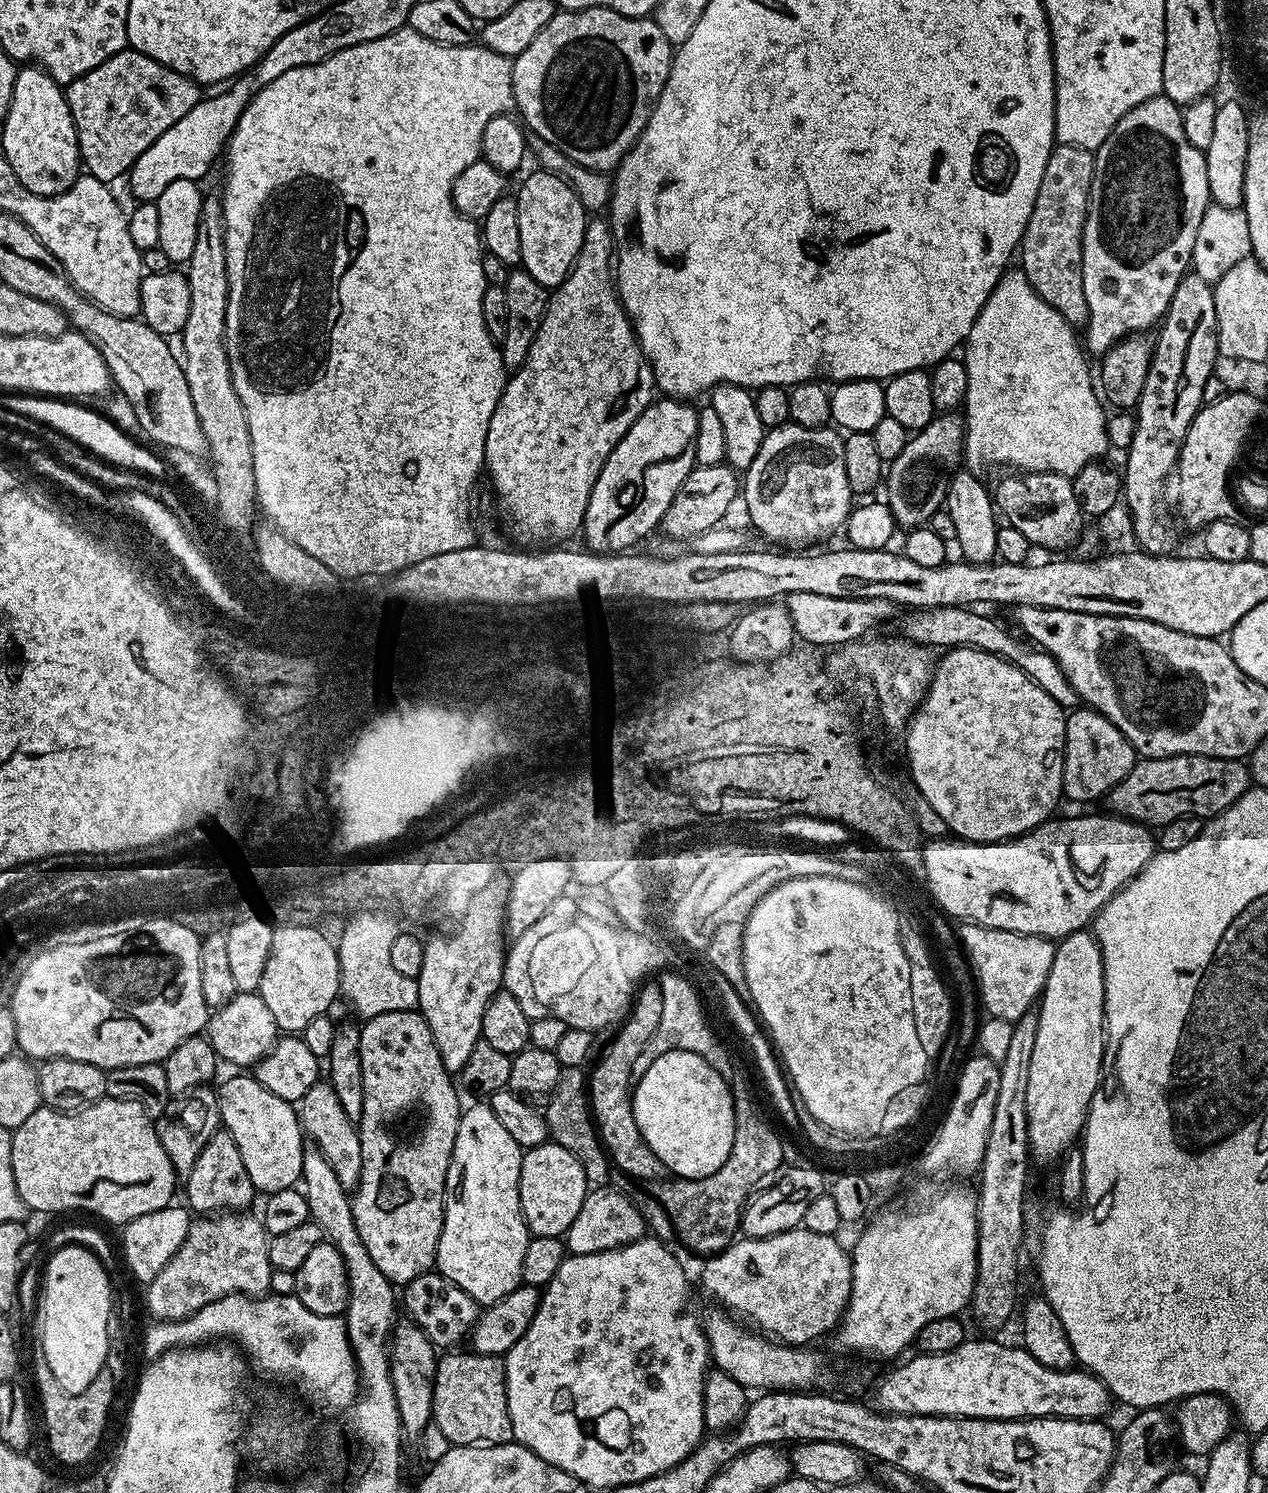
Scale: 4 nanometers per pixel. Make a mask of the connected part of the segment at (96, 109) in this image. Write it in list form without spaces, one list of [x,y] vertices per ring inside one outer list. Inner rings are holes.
[[[125,50],[106,58],[94,70],[82,74],[77,80],[71,80],[66,86],[66,95],[70,114],[74,118],[76,137],[80,143],[80,159],[87,175],[109,182],[131,169],[133,162],[147,150],[178,118],[190,114],[194,106],[202,99],[201,85],[189,76],[178,74],[154,58],[135,50]]]

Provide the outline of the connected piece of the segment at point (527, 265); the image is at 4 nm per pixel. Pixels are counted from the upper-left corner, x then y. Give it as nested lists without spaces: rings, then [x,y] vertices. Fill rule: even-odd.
[[[547,170],[539,171],[530,173],[521,182],[520,192],[515,193],[518,234],[522,238],[520,264],[542,287],[555,290],[571,272],[580,248],[586,243],[586,206],[563,175]]]

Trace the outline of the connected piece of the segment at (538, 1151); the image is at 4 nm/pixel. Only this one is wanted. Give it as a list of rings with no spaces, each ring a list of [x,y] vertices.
[[[549,1142],[529,1148],[520,1158],[520,1201],[522,1214],[532,1236],[563,1237],[578,1218],[582,1202],[587,1198],[590,1185],[584,1167],[561,1144]]]

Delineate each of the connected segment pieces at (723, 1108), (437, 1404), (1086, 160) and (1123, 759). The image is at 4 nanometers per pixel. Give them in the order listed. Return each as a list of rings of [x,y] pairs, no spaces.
[[[670,1050],[652,1064],[643,1069],[642,1075],[635,1081],[632,1094],[632,1109],[644,1135],[644,1141],[654,1150],[669,1173],[681,1176],[685,1182],[698,1178],[706,1178],[714,1174],[730,1158],[730,1150],[734,1146],[734,1130],[736,1129],[736,1111],[732,1099],[729,1081],[724,1081],[721,1069],[696,1052]]]
[[[452,1350],[447,1354],[441,1355],[436,1362],[436,1373],[434,1374],[434,1386],[432,1387],[432,1419],[431,1423],[436,1424],[436,1428],[442,1435],[448,1439],[449,1445],[458,1444],[499,1444],[509,1439],[512,1430],[512,1419],[508,1413],[508,1399],[506,1398],[506,1374],[504,1373],[504,1361],[498,1355],[483,1356],[480,1352],[456,1352],[460,1350]]]
[[[1057,143],[1046,162],[1046,174],[1042,174],[1034,214],[1018,250],[1018,258],[1024,262],[1023,274],[1032,289],[1073,326],[1083,325],[1088,319],[1084,288],[1084,227],[1092,202],[1095,173],[1096,157],[1089,149]]]
[[[1080,706],[1077,712],[1069,711],[1064,722],[1064,792],[1072,796],[1096,796],[1107,794],[1121,784],[1138,762],[1138,753],[1108,719],[1087,706]]]

